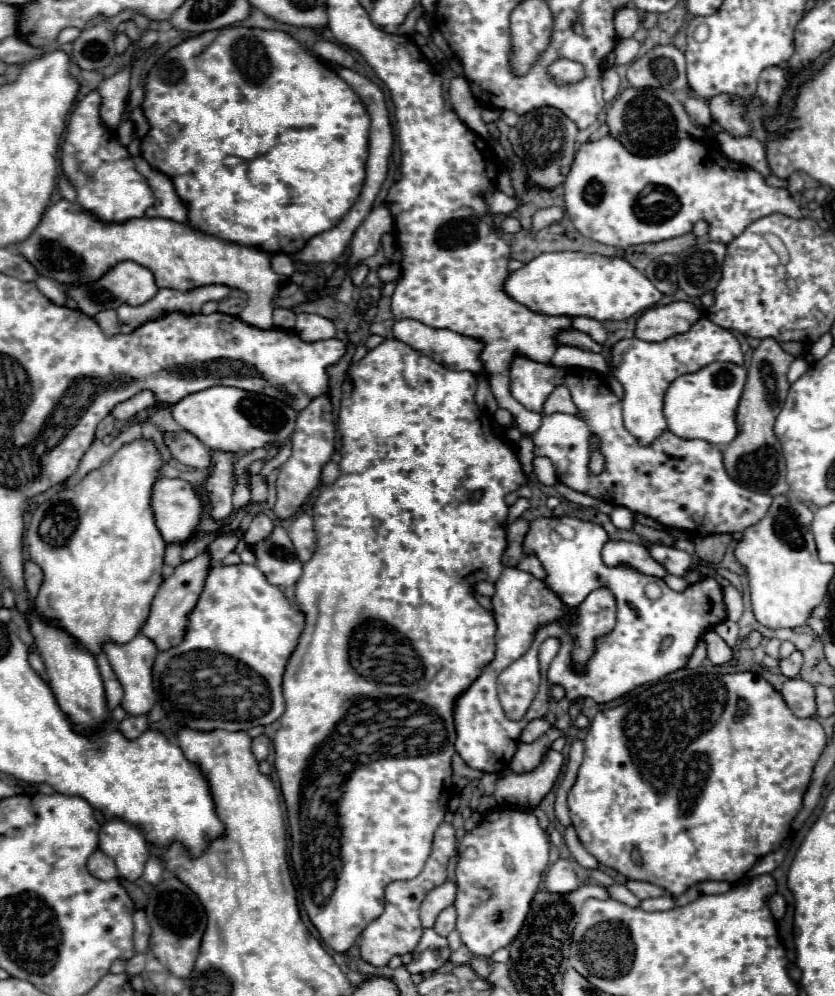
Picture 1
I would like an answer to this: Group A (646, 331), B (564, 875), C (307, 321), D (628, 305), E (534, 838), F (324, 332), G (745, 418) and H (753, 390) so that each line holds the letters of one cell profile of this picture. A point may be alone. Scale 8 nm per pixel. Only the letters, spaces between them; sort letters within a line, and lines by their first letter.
A
B
C F
D
E
G H

